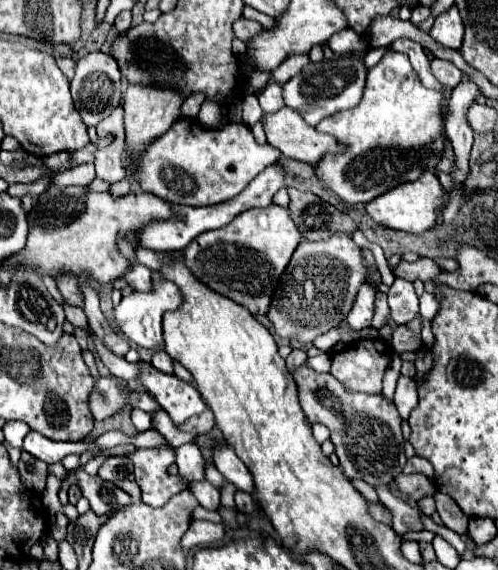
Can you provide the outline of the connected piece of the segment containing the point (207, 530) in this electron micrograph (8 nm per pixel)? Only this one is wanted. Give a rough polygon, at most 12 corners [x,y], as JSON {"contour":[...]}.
{"contour":[[195,520],[183,548],[213,544],[225,536],[223,524]]}

